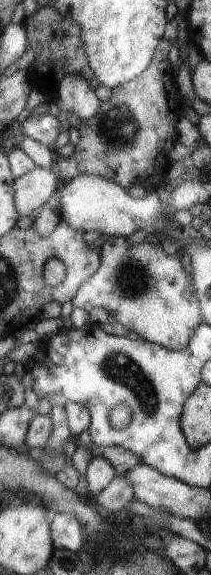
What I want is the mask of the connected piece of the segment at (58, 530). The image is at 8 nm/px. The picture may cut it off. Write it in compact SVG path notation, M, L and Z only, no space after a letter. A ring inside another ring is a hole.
M56 512L52 517L49 532L55 549L77 552L81 547L81 528L71 514Z

